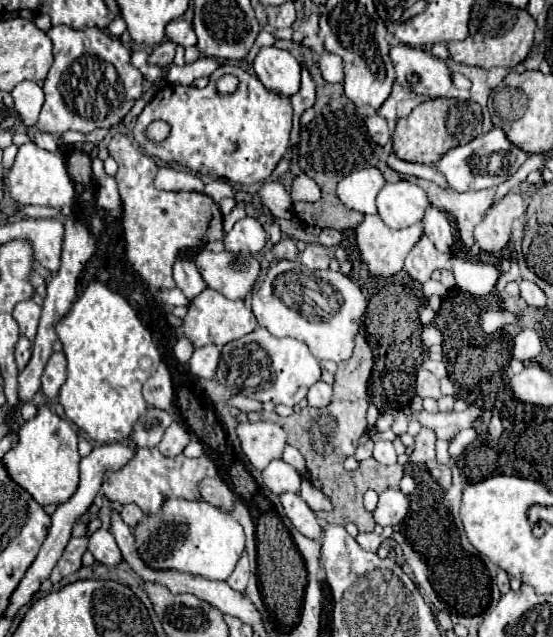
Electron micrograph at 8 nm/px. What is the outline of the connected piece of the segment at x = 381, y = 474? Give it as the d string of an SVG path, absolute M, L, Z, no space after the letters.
M361 331L355 337L353 357L349 361L343 361L335 375L335 387L333 387L335 393L333 393L333 401L327 407L329 417L325 415L325 417L315 419L319 433L311 433L311 419L307 419L305 411L303 411L303 427L297 427L297 413L293 413L291 417L277 417L275 411L249 413L249 421L279 423L287 433L287 443L303 453L303 457L307 461L307 469L311 473L311 483L317 489L321 489L335 507L331 513L319 513L319 519L327 521L327 523L335 523L335 525L355 523L359 527L359 531L373 531L373 527L375 527L373 515L363 507L363 493L367 489L375 489L379 493L381 489L387 489L387 485L391 481L393 481L393 487L399 487L399 481L403 477L401 465L393 467L393 471L391 471L389 467L383 467L377 461L361 461L359 465L365 465L365 473L349 473L343 467L343 461L355 453L359 437L367 431L367 419L365 419L365 413L369 407L367 381L369 381L371 369L373 369L373 353Z

